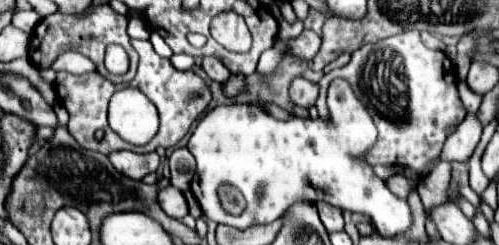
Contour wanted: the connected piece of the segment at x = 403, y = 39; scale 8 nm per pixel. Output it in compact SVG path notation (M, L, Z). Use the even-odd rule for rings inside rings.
M403 32L375 44L365 44L351 54L351 62L325 74L319 82L319 98L315 102L319 116L327 116L327 86L335 78L345 78L357 98L369 108L379 130L379 140L369 152L369 162L411 168L425 176L431 166L437 166L441 148L447 140L447 130L457 126L467 110L459 98L453 62L443 54L423 46L419 32Z

